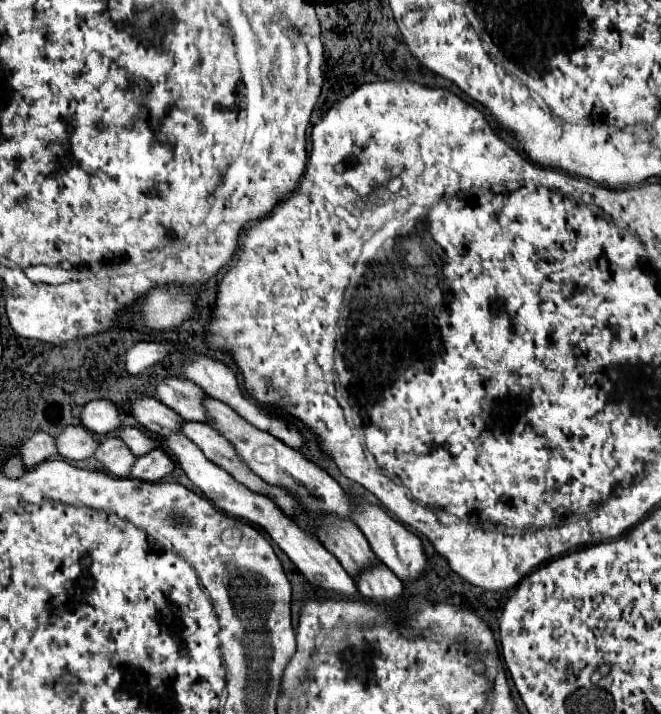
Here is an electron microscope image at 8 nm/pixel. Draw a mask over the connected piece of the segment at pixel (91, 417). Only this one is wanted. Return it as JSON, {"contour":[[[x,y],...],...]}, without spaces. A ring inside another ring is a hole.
{"contour":[[[92,400],[82,408],[82,426],[94,434],[108,434],[120,428],[120,408],[110,400]]]}

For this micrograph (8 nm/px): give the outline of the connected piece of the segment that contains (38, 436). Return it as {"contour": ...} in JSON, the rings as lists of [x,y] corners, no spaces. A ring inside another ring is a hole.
{"contour":[[[36,432],[24,446],[22,446],[22,458],[24,458],[24,464],[26,468],[32,468],[52,456],[58,454],[58,446],[56,446],[56,440],[54,436],[46,434],[46,432]]]}

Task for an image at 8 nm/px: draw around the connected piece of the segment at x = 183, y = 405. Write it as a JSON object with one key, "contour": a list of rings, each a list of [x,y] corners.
{"contour":[[[166,378],[156,388],[156,398],[188,422],[206,422],[204,390],[186,378]]]}

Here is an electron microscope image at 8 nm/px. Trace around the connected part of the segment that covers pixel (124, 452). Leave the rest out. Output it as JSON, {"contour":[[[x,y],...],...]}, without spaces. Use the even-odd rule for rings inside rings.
{"contour":[[[110,436],[110,438],[102,440],[96,448],[94,458],[104,466],[106,472],[110,472],[114,476],[130,476],[130,470],[136,462],[136,456],[116,436]]]}

